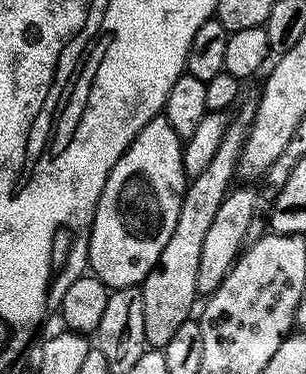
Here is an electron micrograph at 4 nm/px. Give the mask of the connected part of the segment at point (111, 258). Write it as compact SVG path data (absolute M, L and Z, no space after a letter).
M160 114L154 116L154 118L139 131L137 138L133 138L133 142L125 150L125 154L121 154L121 158L113 166L113 170L105 182L105 190L101 190L101 198L95 207L95 217L91 223L91 237L87 243L87 262L90 271L102 284L107 285L108 289L133 288L142 285L146 276L149 275L150 271L153 270L155 266L157 266L158 259L161 258L162 250L168 245L169 238L172 237L173 230L176 229L178 214L181 212L183 196L186 193L189 183L187 166L183 162L183 146L184 141L179 139L177 130L173 130L173 126L169 126L167 117Z

